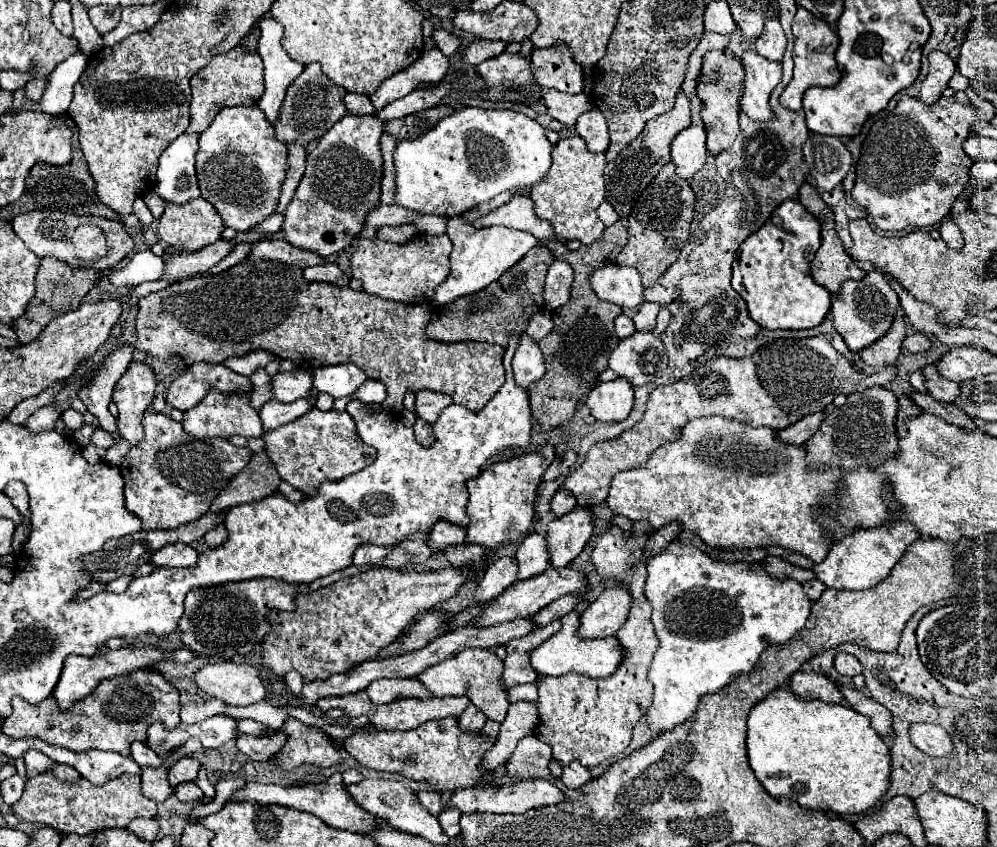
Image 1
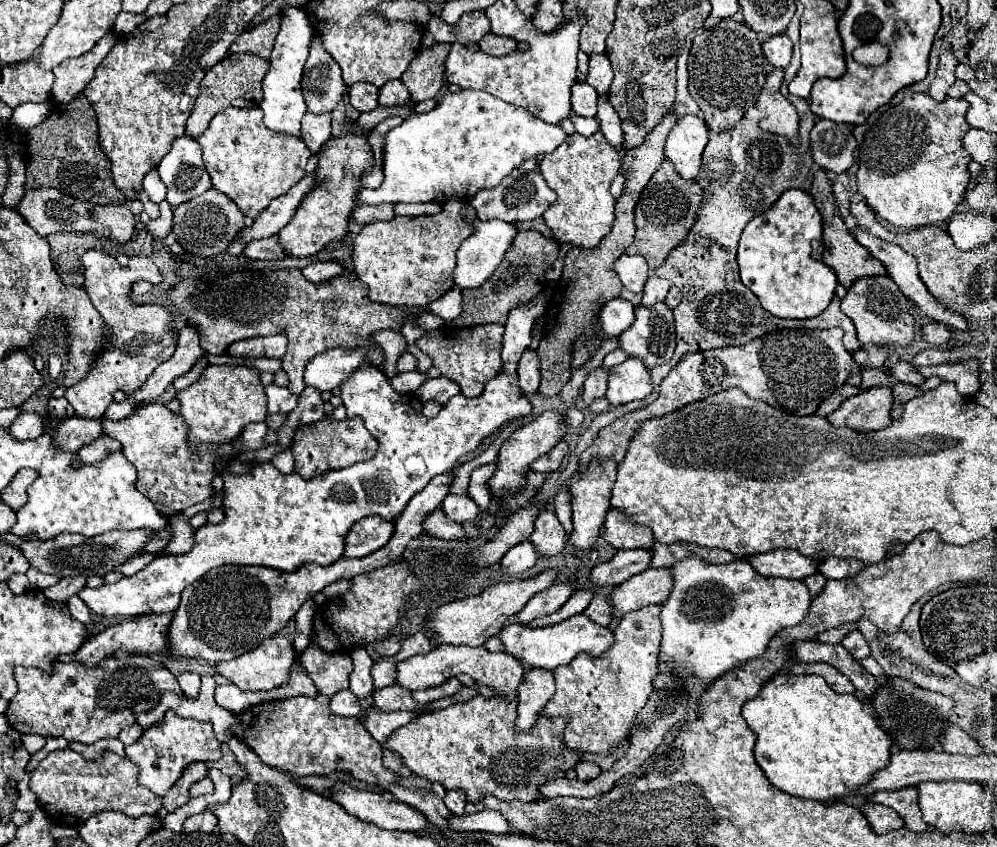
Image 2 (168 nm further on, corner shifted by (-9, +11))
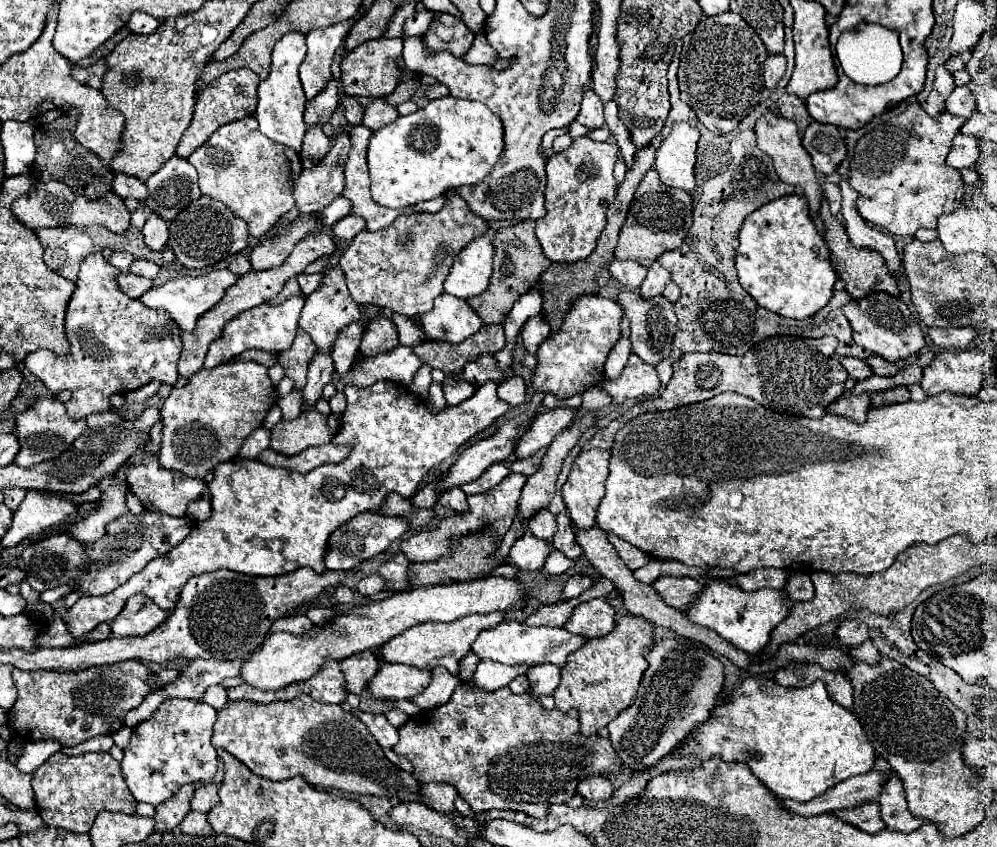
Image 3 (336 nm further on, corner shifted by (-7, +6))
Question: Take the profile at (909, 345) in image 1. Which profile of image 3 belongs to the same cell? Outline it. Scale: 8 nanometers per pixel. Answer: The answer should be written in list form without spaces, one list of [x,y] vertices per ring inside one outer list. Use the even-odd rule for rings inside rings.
[[[961,326],[961,328],[929,328],[929,338],[935,346],[941,350],[965,350],[977,336],[977,330],[973,326]]]

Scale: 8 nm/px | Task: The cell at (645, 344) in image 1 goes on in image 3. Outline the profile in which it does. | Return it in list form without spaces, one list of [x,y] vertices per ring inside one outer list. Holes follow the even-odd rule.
[[[623,290],[619,294],[619,302],[631,320],[633,352],[639,358],[647,360],[649,364],[659,364],[669,354],[669,344],[671,344],[673,334],[677,330],[677,316],[673,312],[673,304],[663,294],[659,294],[651,300],[645,300],[645,298],[641,298],[641,294],[631,292],[631,290]]]

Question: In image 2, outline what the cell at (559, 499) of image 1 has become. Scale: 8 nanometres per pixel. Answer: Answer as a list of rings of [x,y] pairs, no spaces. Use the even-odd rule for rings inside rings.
[[[561,489],[555,497],[555,513],[567,533],[571,533],[571,493],[569,489]]]

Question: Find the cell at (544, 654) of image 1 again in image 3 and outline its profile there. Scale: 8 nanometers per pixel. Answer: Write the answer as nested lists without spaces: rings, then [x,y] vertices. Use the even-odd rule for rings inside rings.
[[[503,620],[495,628],[481,630],[477,640],[471,644],[471,652],[475,652],[479,660],[493,660],[507,666],[517,666],[517,664],[535,666],[543,662],[563,666],[565,658],[583,644],[585,644],[583,636],[571,636],[565,628],[531,628],[517,620]]]

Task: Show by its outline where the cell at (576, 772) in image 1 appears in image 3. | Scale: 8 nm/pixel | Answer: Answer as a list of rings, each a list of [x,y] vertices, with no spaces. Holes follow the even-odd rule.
[[[589,776],[587,780],[583,780],[583,784],[579,784],[579,794],[585,800],[593,800],[593,802],[607,800],[613,796],[613,784],[605,776],[597,776],[597,778]]]

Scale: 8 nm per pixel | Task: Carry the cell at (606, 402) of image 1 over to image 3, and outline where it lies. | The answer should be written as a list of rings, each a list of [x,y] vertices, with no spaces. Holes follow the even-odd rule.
[[[631,354],[621,376],[609,382],[607,392],[615,404],[623,404],[629,398],[653,396],[657,394],[659,386],[661,386],[661,380],[655,366],[643,362],[637,354]]]

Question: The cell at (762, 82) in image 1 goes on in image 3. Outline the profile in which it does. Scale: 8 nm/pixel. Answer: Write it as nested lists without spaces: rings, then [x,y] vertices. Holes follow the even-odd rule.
[[[767,112],[765,116],[761,116],[757,120],[757,126],[755,126],[755,132],[757,132],[757,146],[769,154],[773,158],[773,166],[775,166],[775,172],[777,176],[787,182],[787,184],[793,184],[793,186],[801,186],[803,192],[805,192],[805,198],[809,202],[809,210],[813,216],[817,216],[819,212],[819,206],[821,206],[821,198],[823,198],[823,188],[821,188],[821,180],[811,164],[811,156],[807,154],[807,150],[801,146],[801,136],[797,132],[797,126],[795,122],[787,120],[787,118],[781,118],[779,114],[775,112]]]

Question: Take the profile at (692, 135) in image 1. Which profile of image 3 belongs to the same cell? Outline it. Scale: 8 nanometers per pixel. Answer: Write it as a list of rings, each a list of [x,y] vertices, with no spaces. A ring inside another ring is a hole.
[[[675,122],[667,138],[657,148],[655,170],[659,172],[665,186],[681,188],[695,186],[695,148],[699,132],[687,122]]]

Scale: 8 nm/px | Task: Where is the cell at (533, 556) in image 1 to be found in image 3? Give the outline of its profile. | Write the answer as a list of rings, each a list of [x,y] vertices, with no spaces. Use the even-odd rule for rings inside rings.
[[[543,508],[537,510],[531,518],[529,518],[529,530],[533,536],[543,538],[543,540],[551,540],[551,536],[555,534],[555,516]]]

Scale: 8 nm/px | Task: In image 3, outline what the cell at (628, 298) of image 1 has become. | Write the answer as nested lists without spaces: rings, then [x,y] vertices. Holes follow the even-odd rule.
[[[613,260],[609,266],[609,272],[621,284],[631,286],[631,290],[639,290],[643,278],[647,276],[647,268],[643,268],[633,260]]]

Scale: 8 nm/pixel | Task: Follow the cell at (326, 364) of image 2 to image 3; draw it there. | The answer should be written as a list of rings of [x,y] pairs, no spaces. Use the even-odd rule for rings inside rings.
[[[395,346],[389,352],[365,358],[365,362],[361,362],[357,368],[351,368],[347,376],[341,376],[341,382],[365,388],[379,380],[391,380],[409,386],[421,366],[423,362],[409,346]]]

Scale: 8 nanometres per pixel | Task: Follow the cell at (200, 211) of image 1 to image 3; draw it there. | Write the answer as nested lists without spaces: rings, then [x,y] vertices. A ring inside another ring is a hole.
[[[201,196],[191,202],[175,220],[169,222],[169,246],[175,252],[175,260],[185,268],[205,268],[227,256],[233,256],[245,250],[247,244],[247,224],[239,216],[235,216],[223,202]]]

